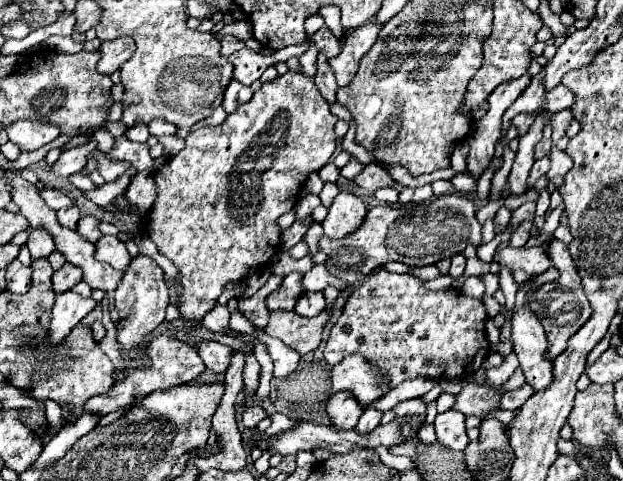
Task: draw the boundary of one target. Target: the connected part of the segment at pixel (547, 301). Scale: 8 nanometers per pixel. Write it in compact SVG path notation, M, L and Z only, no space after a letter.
M551 237L551 241L547 243L547 253L549 253L551 261L555 261L555 267L559 267L559 279L543 283L541 287L537 287L535 289L535 299L529 303L529 309L535 311L535 315L541 319L543 329L545 329L547 339L549 339L549 345L551 345L549 353L553 357L557 357L567 347L569 337L573 333L577 333L577 329L587 321L587 317L591 315L591 307L589 307L589 301L583 293L581 277L577 273L575 261L573 261L567 245L561 243L557 237Z

